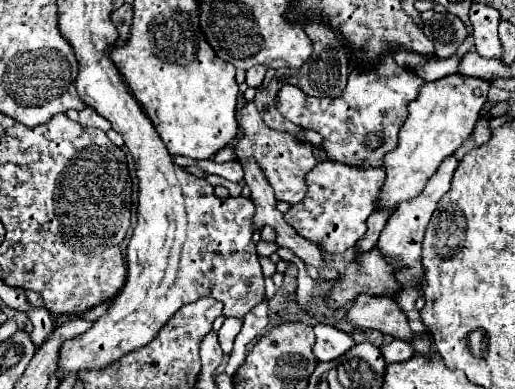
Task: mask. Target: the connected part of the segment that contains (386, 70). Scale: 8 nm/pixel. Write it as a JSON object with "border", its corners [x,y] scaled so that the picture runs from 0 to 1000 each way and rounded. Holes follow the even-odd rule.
{"border":[[[738,144],[730,159],[695,165],[676,195],[676,216],[656,252],[606,252],[583,226],[551,221],[540,242],[540,283],[567,319],[610,334],[625,350],[633,401],[649,416],[676,422],[687,432],[742,432],[746,396],[765,386],[773,370],[773,334],[792,298],[792,262],[812,247],[825,213],[800,180],[781,175],[761,144]],[[734,334],[746,350],[746,370],[730,386],[707,375],[711,344]]]}

